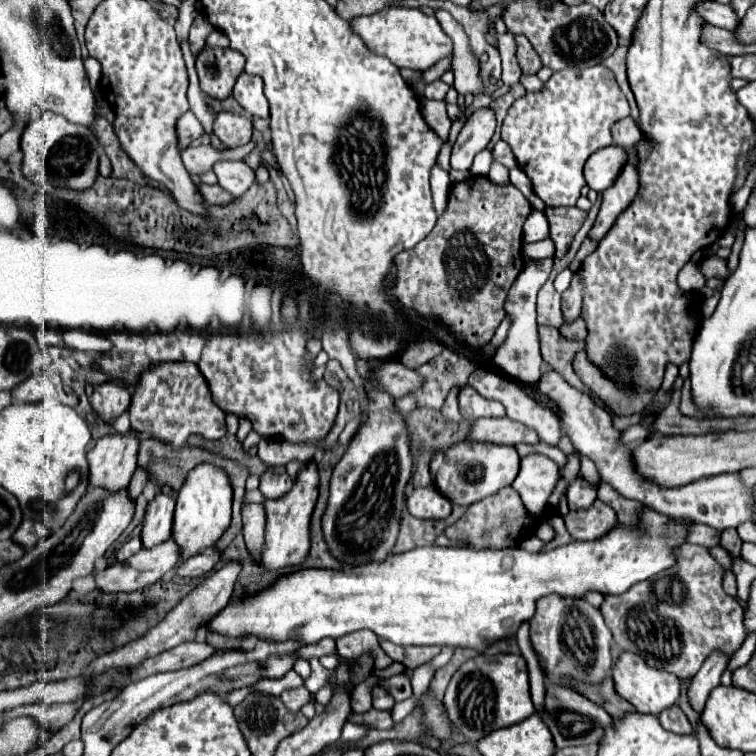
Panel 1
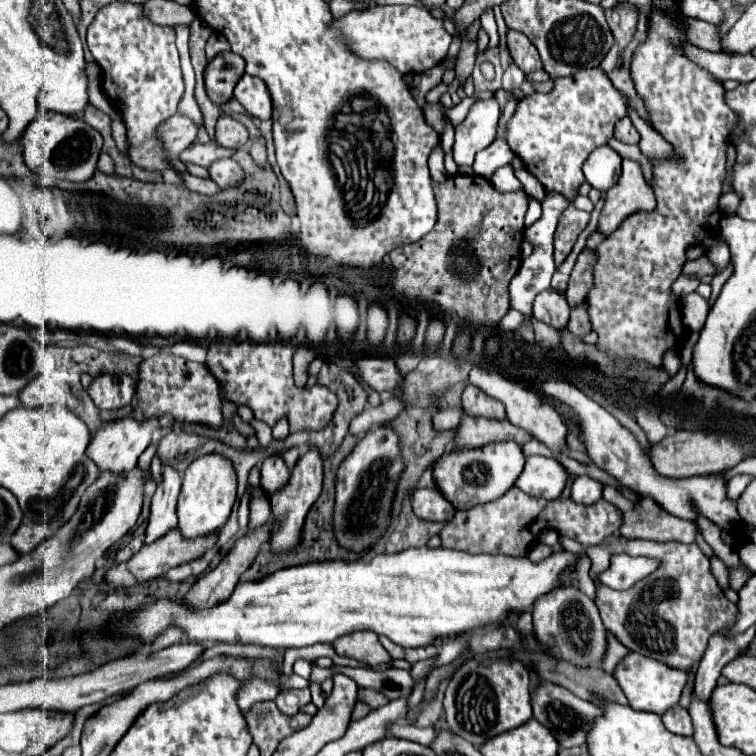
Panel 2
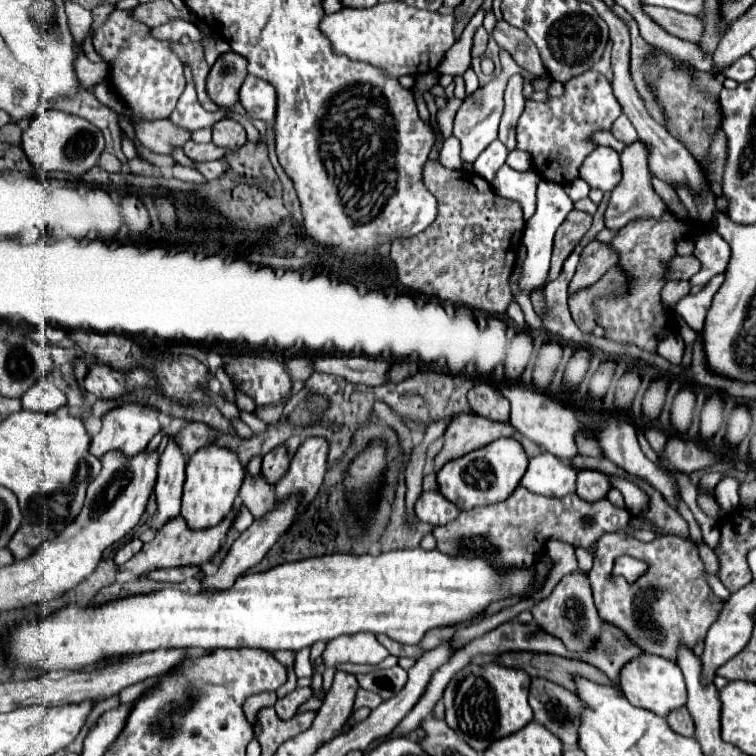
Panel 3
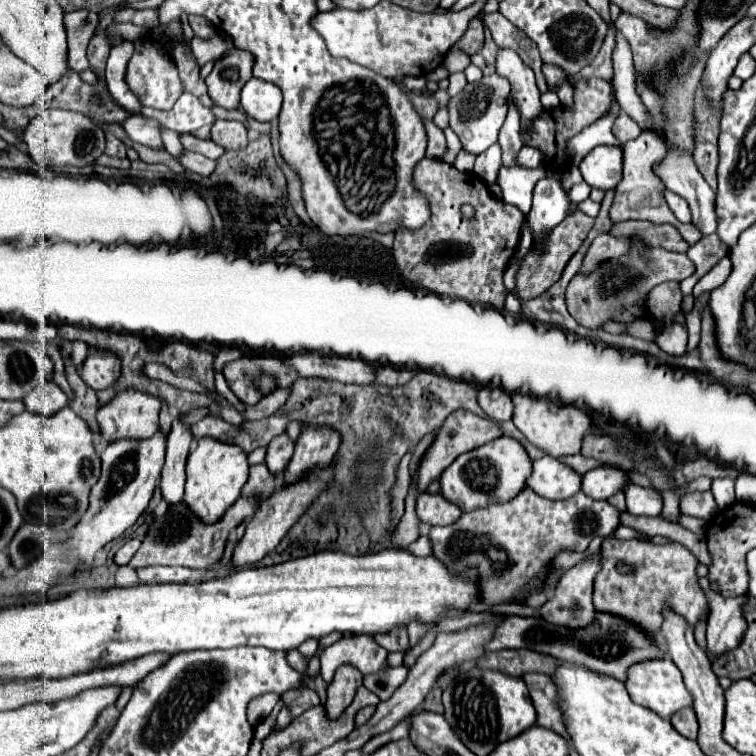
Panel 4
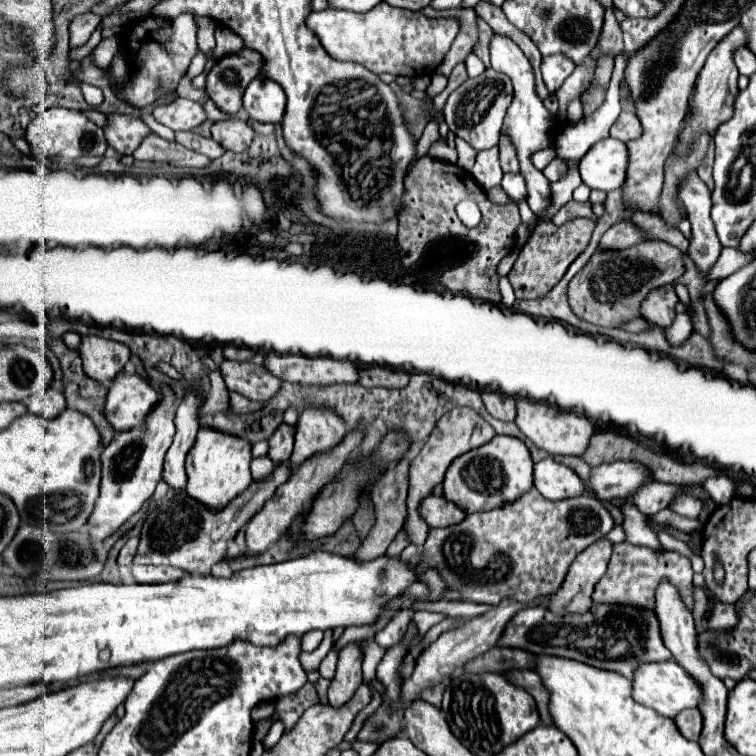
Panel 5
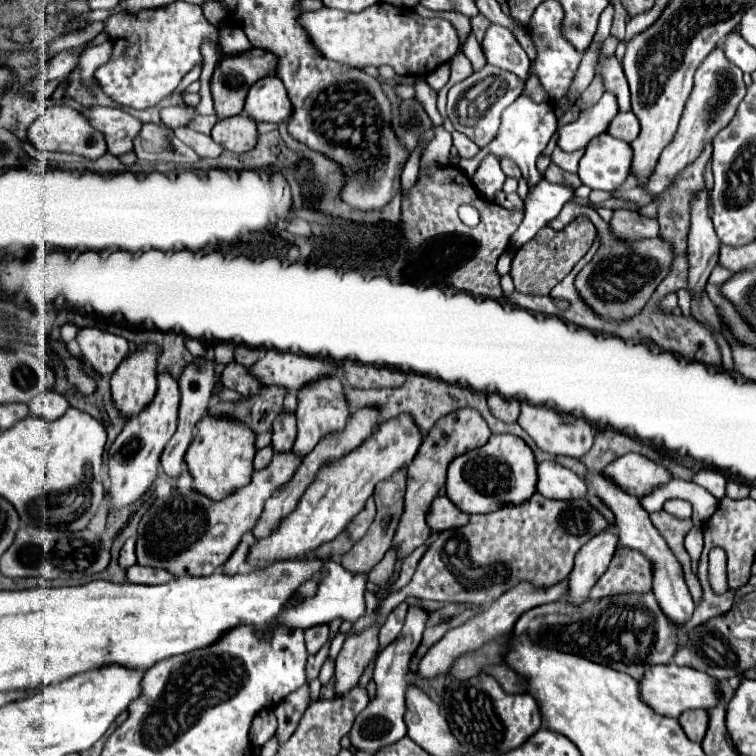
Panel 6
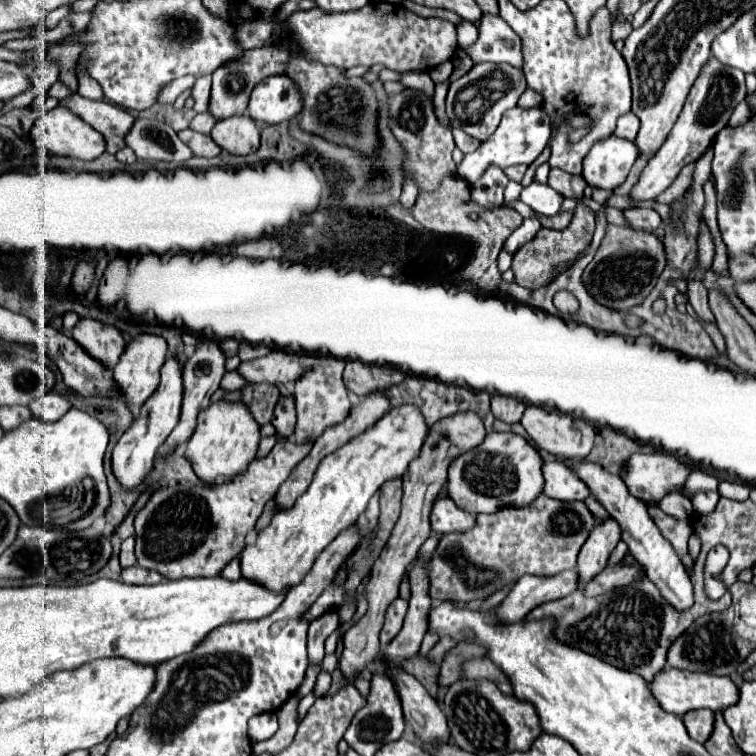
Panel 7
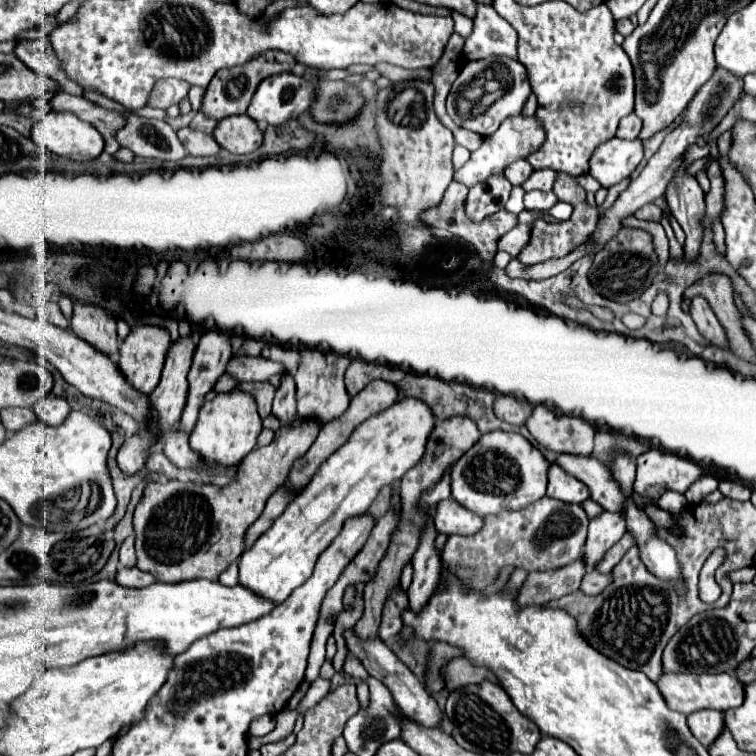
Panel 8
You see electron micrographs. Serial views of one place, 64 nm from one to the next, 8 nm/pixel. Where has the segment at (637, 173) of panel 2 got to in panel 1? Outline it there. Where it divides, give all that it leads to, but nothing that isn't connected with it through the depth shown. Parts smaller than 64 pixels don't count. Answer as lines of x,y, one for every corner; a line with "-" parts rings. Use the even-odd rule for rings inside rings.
626,164
622,174
618,176
618,180
614,182
614,186
610,186
602,194
600,212
598,212
596,224
592,226
588,236
594,240
602,240
610,232
610,228
618,220
618,216
632,204
632,198
636,198
638,194
640,194
638,168
634,164

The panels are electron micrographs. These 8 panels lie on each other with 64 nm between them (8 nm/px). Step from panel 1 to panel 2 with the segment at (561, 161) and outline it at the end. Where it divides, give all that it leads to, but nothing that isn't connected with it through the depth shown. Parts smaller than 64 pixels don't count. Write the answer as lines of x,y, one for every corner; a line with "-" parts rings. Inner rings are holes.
590,68
584,72
576,72
576,76
556,80
556,86
550,94
538,92
528,98
522,98
514,118
508,124
508,146
516,156
524,160
526,170
534,174
546,190
556,190
566,198
574,200
578,186
584,182
584,160
590,156
594,148
606,144
606,140
612,136
616,120
620,120
622,116
626,116
626,106
620,92
612,86
610,78
600,68

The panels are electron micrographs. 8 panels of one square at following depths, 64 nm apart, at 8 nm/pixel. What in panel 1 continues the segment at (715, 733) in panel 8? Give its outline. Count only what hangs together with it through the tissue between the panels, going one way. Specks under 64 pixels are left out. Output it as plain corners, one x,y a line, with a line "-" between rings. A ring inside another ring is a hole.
680,706
666,708
664,712
660,712
658,720
666,730
670,730
674,734
692,734
692,724
686,718
686,714
680,710

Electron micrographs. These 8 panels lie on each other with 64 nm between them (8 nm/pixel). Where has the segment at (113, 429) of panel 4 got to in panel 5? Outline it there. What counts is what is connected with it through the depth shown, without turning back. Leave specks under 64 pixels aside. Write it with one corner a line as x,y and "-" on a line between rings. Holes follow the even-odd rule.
122,370
110,384
106,418
118,432
138,428
156,402
158,394
150,380
142,378
138,372

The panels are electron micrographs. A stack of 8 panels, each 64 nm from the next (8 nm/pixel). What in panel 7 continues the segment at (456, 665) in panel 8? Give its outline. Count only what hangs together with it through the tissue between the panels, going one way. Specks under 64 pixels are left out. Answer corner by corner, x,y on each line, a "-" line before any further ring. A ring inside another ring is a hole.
484,658
484,660
468,660
468,664
464,664
464,678
466,680
486,678
486,680
492,680
504,694
512,694
512,686
510,686
508,678
488,658

